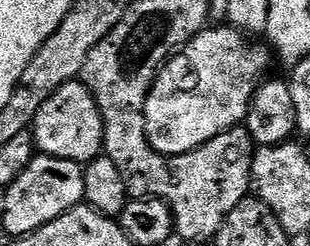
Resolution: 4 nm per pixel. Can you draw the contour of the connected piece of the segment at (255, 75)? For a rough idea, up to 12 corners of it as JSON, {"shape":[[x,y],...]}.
{"shape":[[229,25],[158,68],[142,130],[183,155],[245,120],[272,55]]}

